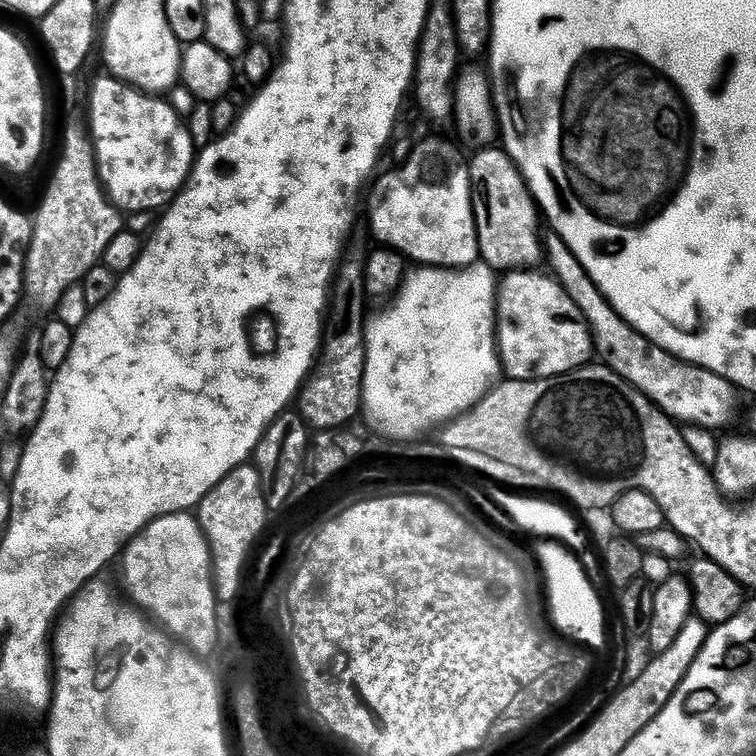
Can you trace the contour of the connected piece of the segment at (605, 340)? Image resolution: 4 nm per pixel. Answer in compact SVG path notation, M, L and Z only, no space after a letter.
M548 234L543 237L542 243L547 263L552 263L551 275L557 284L564 287L564 293L584 315L584 321L592 332L592 347L598 360L600 356L599 363L603 367L618 374L631 388L637 388L651 404L658 405L665 414L683 425L717 430L735 422L740 412L741 396L736 385L702 366L679 360L634 330L600 293L598 286L586 274L582 262L578 262L562 237Z

